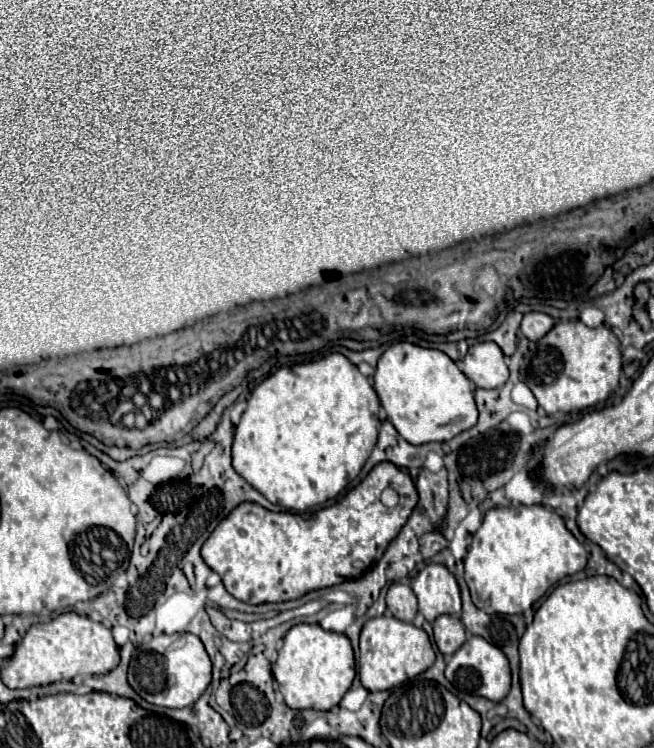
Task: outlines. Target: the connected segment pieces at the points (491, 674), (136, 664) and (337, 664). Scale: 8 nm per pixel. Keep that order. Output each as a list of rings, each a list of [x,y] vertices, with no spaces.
[[[472,635],[446,663],[446,679],[460,691],[486,697],[490,701],[502,701],[510,691],[510,665],[506,655],[480,635]]]
[[[174,633],[160,635],[152,641],[136,647],[130,667],[128,683],[132,689],[152,705],[160,707],[188,707],[192,705],[210,685],[212,679],[212,661],[200,641],[192,633]]]
[[[300,623],[286,633],[272,673],[288,707],[328,711],[340,703],[356,675],[350,639],[344,633],[324,631],[320,625]]]

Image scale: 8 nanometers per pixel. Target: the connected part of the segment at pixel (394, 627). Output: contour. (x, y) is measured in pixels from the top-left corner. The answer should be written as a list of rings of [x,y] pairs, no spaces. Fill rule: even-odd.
[[[374,617],[360,633],[360,681],[368,691],[386,691],[432,667],[436,655],[424,629],[396,617]]]

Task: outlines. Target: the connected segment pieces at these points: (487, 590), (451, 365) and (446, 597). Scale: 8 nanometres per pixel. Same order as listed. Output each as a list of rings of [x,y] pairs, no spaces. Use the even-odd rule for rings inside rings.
[[[544,505],[494,507],[486,511],[464,559],[464,579],[472,601],[484,613],[524,613],[552,585],[586,567],[588,553],[566,529],[562,517]]]
[[[396,343],[388,347],[378,359],[374,389],[388,413],[388,421],[392,421],[396,431],[412,445],[450,441],[460,431],[474,427],[478,421],[470,379],[446,353],[438,349],[418,347],[414,343]]]
[[[428,563],[412,581],[418,611],[432,623],[440,615],[458,615],[462,609],[460,589],[454,575],[440,563]]]

